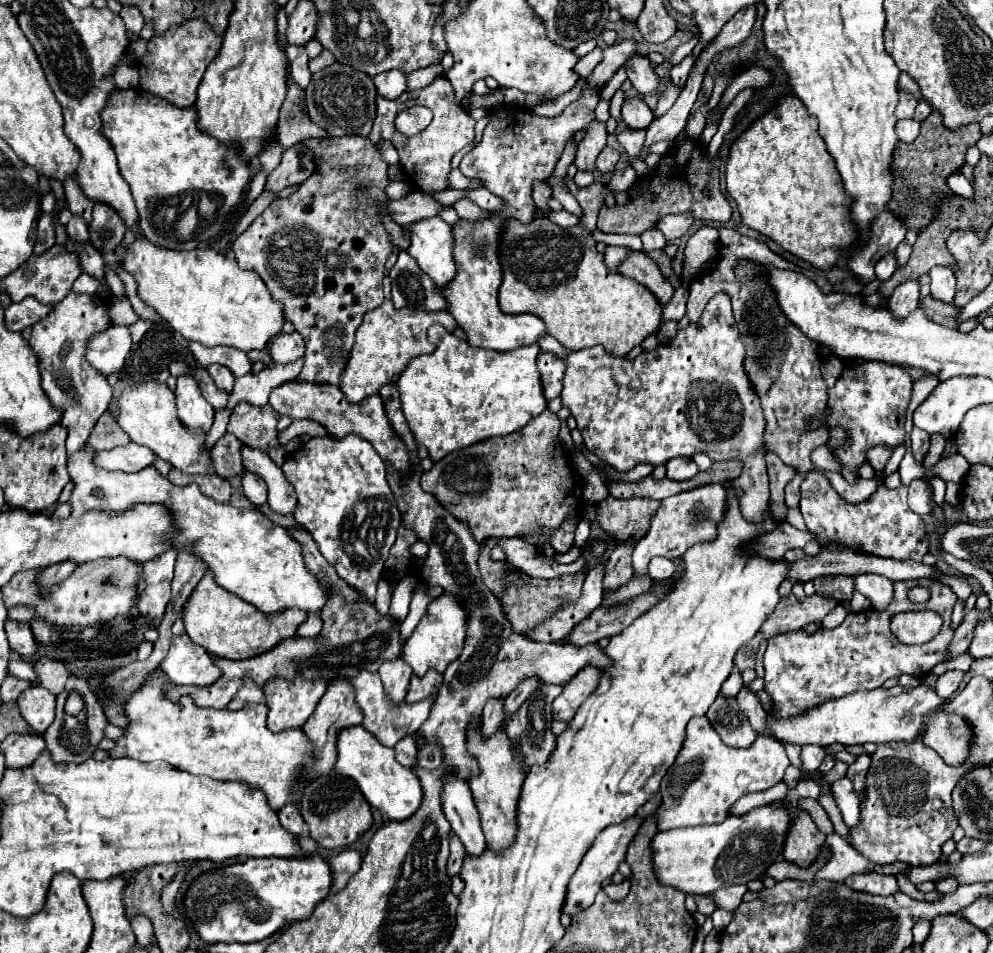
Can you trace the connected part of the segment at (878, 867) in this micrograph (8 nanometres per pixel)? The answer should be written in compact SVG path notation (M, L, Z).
M829 834L827 836L827 846L835 848L835 856L831 858L831 862L827 866L823 866L813 882L819 880L845 880L847 874L861 874L867 871L896 875L898 872L906 870L910 864L896 861L890 864L880 864L857 854L857 850L853 850L839 834Z

